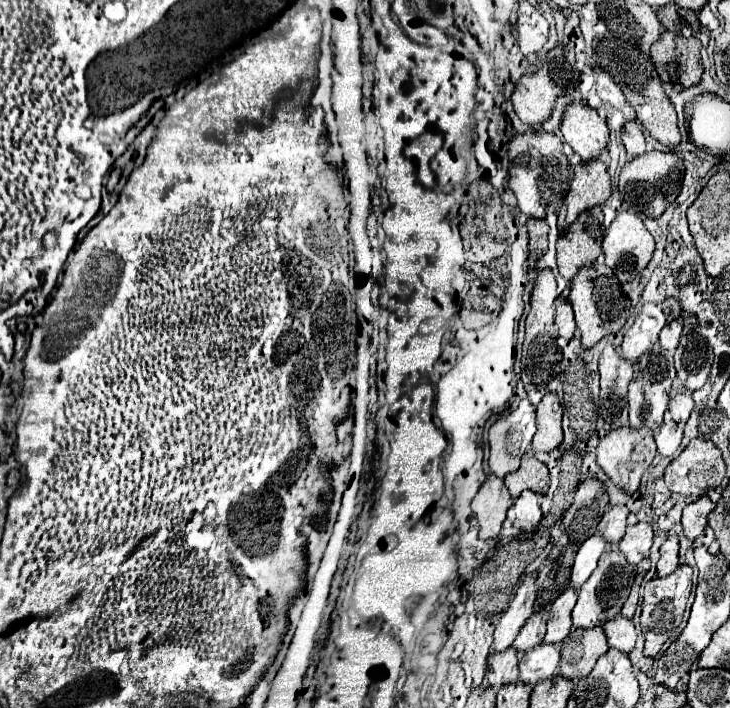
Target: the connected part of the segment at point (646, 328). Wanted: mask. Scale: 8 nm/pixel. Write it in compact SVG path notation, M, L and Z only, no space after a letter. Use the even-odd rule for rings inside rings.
M653 303L643 305L635 323L623 337L621 357L631 363L637 363L639 357L653 347L665 323L667 323L667 317L663 315L659 305L653 305Z

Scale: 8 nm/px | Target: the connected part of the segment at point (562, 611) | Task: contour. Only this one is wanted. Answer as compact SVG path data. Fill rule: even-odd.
M565 589L551 605L549 621L547 621L547 635L543 643L547 645L559 645L569 635L571 629L571 611L575 607L577 593L575 589Z

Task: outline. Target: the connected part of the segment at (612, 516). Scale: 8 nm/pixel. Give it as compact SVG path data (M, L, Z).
M609 507L603 513L599 521L599 533L609 545L617 545L623 539L627 527L627 515L629 515L627 507Z

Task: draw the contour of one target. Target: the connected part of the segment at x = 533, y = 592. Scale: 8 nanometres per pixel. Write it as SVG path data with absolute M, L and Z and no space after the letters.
M525 575L519 583L519 589L515 593L515 599L509 603L509 607L503 611L495 633L493 633L493 645L491 653L501 653L519 635L523 623L531 617L533 613L533 603L537 597L537 587L535 587L535 575Z

